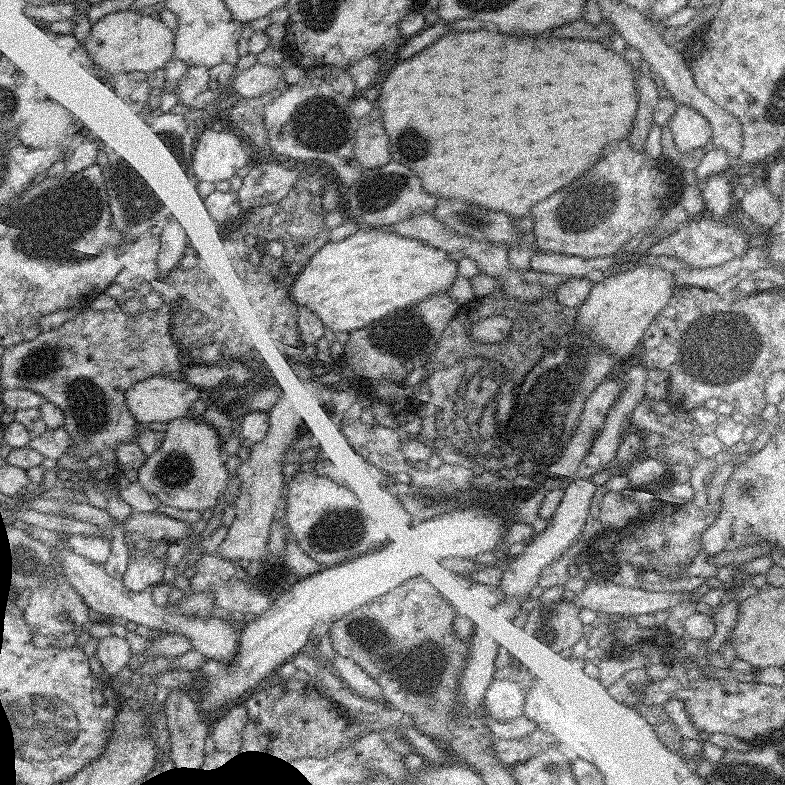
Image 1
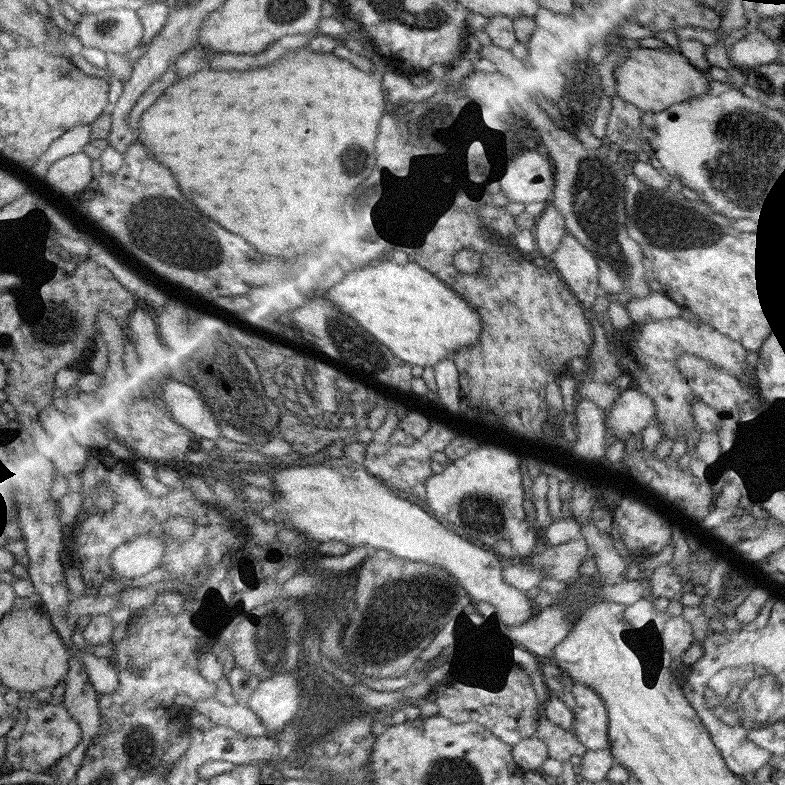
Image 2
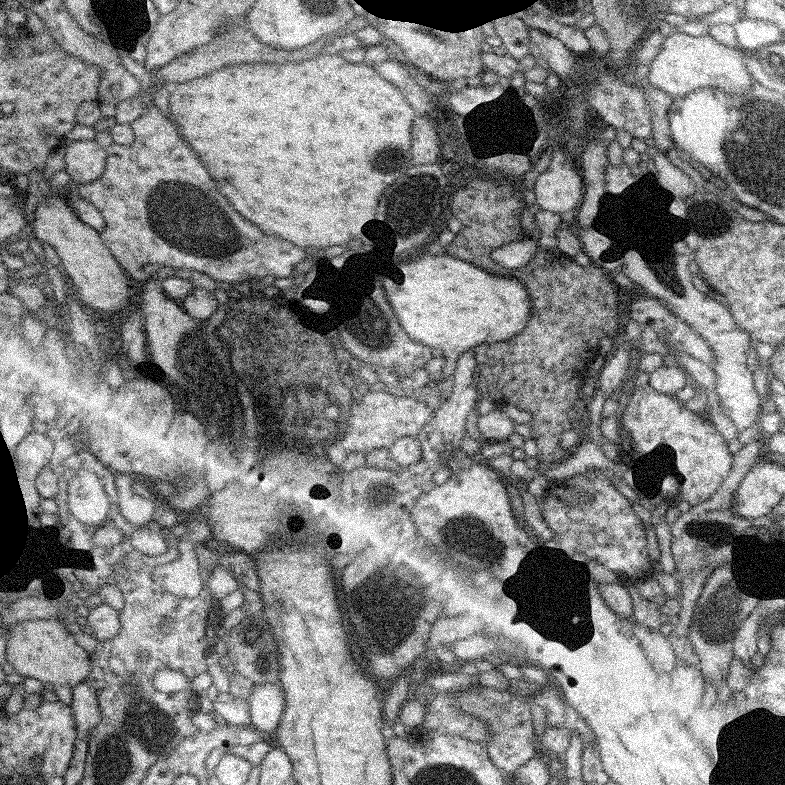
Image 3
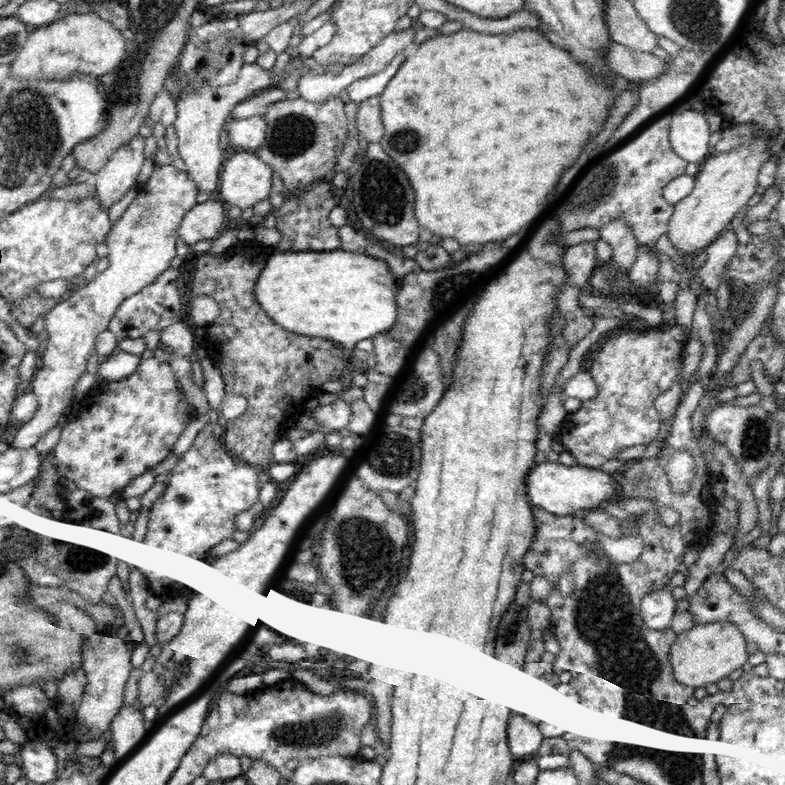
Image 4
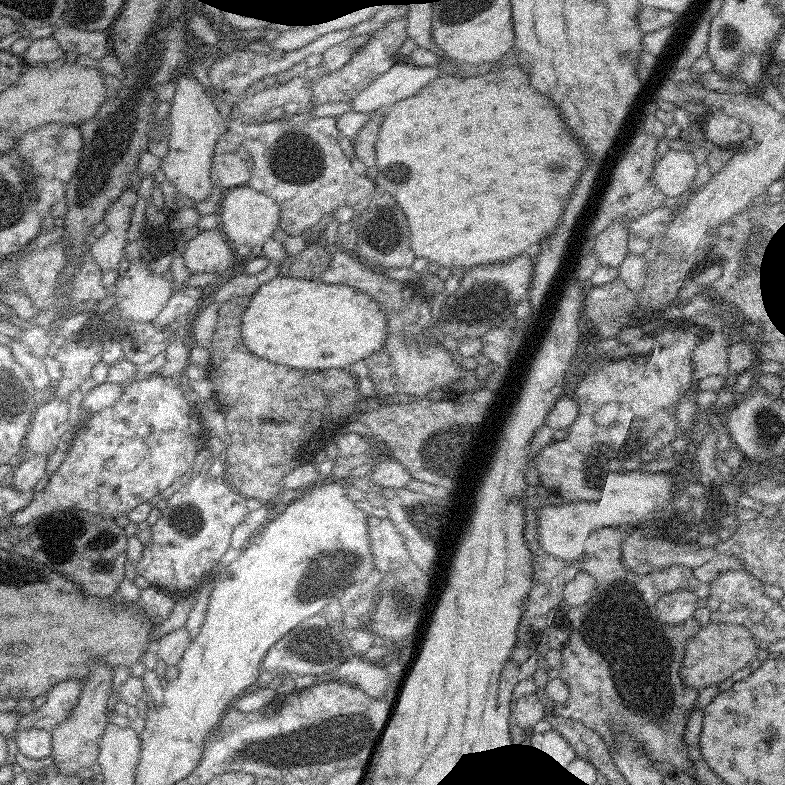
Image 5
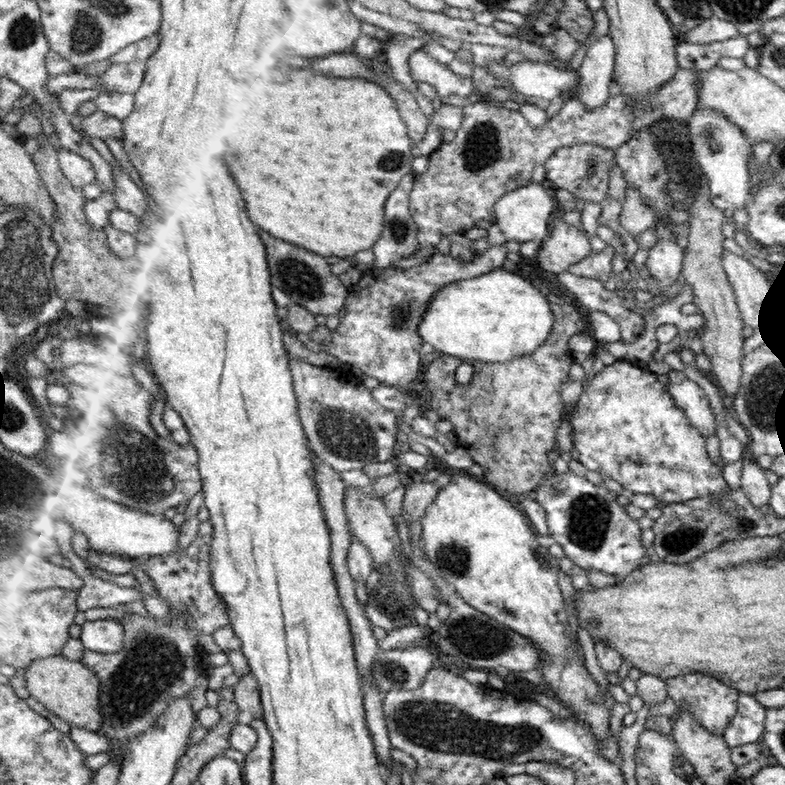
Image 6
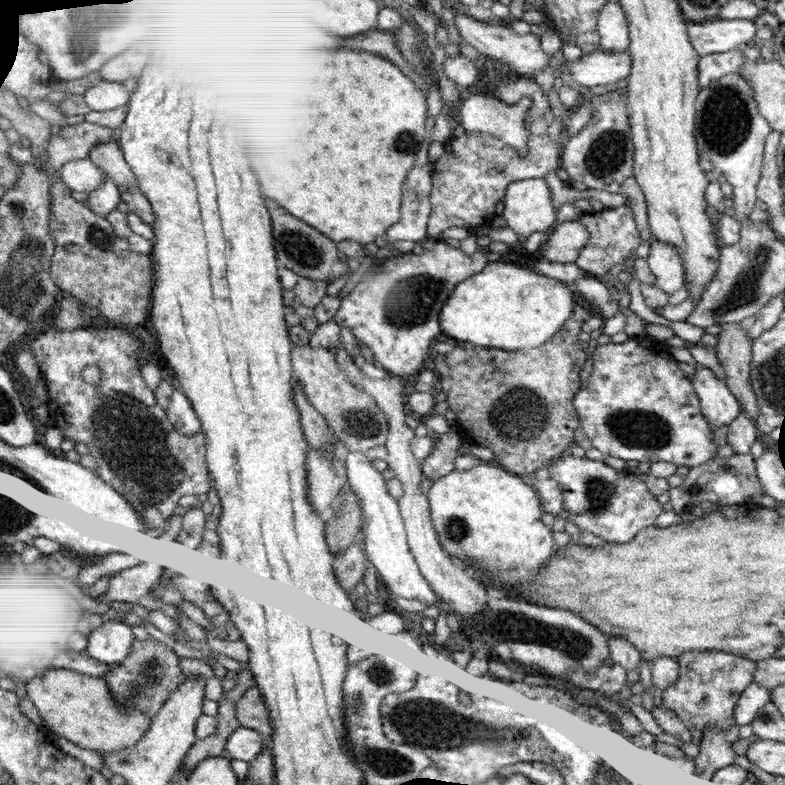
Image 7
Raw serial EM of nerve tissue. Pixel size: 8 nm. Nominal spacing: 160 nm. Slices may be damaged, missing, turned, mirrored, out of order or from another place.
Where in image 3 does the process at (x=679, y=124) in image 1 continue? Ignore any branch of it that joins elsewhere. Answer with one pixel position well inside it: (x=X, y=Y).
(x=85, y=161)

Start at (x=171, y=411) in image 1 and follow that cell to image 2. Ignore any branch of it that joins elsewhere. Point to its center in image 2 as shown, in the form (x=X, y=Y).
(x=631, y=412)

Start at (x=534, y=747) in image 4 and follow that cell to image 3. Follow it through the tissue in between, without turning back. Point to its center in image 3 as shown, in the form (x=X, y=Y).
(x=265, y=702)

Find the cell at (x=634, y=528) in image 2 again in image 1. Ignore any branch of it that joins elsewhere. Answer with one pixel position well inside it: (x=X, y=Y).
(x=144, y=569)

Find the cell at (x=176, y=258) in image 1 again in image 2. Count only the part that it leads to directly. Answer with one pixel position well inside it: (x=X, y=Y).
(x=547, y=229)

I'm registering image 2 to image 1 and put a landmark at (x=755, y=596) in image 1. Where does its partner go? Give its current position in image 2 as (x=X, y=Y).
(x=41, y=603)

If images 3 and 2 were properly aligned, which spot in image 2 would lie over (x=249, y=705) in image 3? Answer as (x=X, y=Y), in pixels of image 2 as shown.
(x=250, y=718)

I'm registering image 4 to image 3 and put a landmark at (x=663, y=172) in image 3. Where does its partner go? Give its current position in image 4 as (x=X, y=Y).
(x=129, y=152)

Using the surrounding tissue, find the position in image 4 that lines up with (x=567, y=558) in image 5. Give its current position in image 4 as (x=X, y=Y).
(x=581, y=519)

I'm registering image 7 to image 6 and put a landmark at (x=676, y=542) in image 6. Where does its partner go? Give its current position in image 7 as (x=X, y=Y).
(x=691, y=513)

